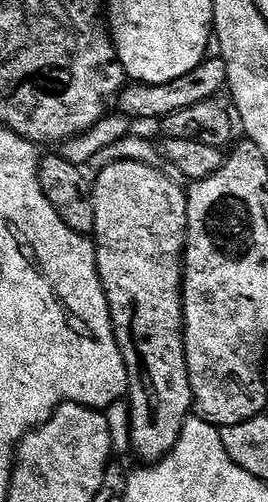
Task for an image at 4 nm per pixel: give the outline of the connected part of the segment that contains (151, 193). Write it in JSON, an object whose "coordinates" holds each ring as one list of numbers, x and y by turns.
{"coordinates":[[113,161,94,173,89,188,95,219,95,265,105,290,115,341,127,367,127,387,131,396,129,448,143,462,157,460,175,445,183,421,188,419,193,408,187,363,183,357,183,238,187,232,187,194,162,170,162,167,141,161]]}

